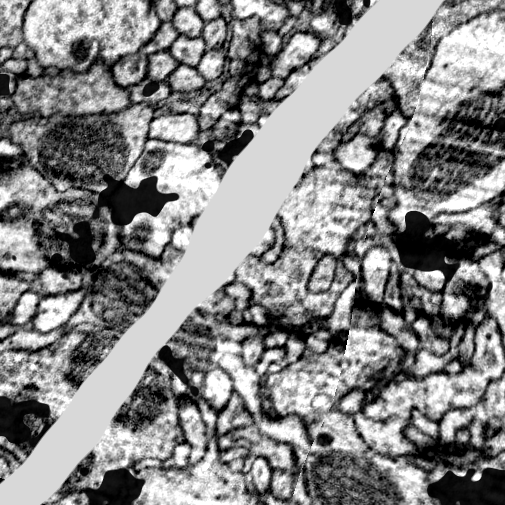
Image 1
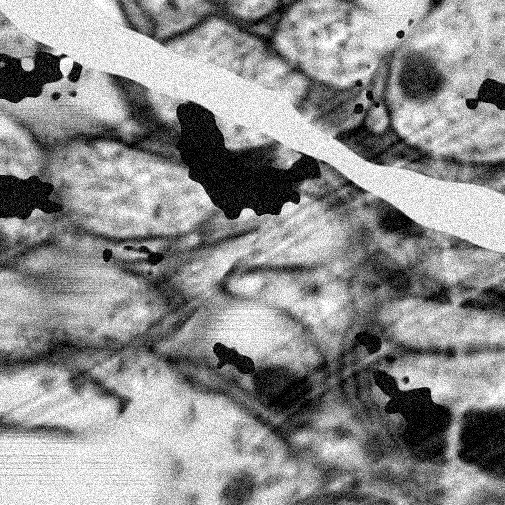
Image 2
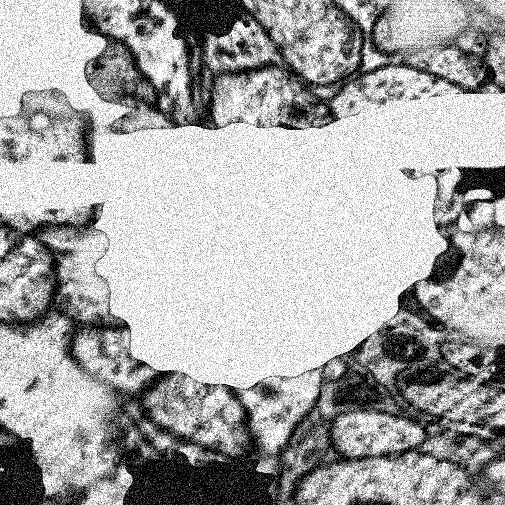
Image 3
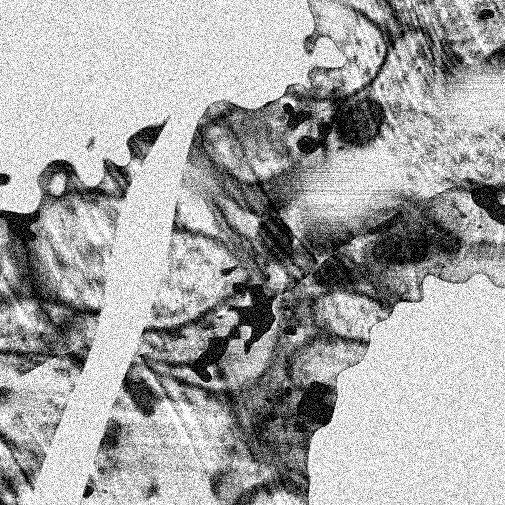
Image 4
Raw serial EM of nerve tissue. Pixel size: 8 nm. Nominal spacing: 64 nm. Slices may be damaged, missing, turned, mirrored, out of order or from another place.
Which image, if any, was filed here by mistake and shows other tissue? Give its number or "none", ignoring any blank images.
1

